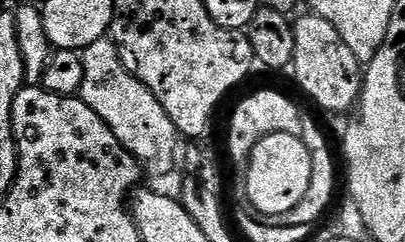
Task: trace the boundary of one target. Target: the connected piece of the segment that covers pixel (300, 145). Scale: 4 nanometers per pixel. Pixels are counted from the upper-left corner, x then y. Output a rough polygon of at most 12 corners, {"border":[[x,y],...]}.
{"border":[[268,134],[244,183],[263,217],[285,214],[311,181],[301,136]]}

